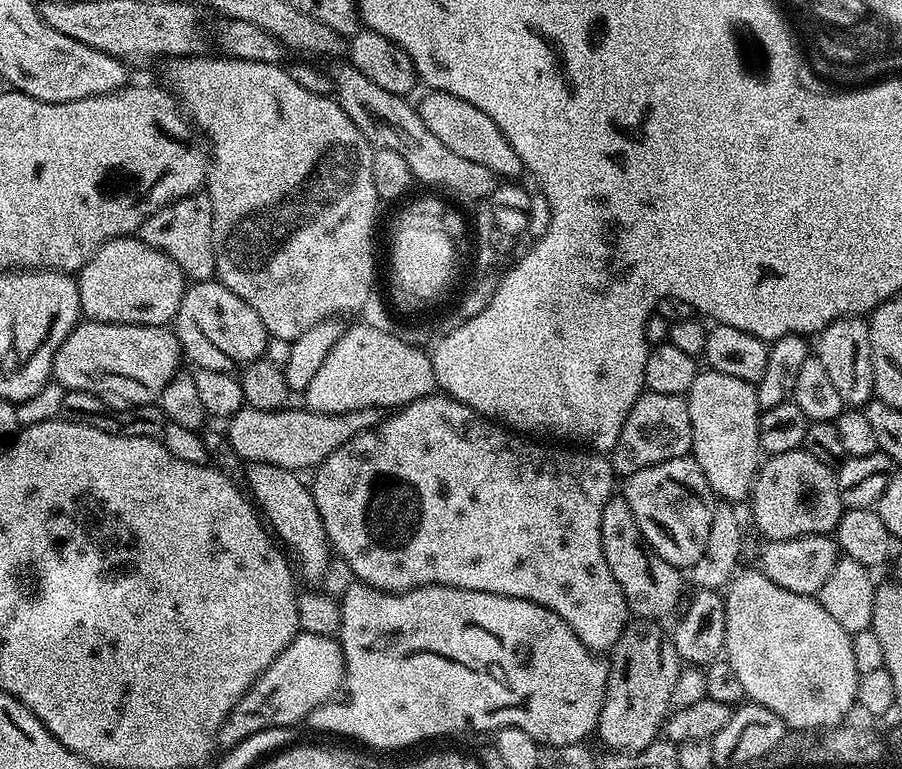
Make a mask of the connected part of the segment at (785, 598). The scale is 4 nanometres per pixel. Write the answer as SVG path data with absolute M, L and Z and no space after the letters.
M762 571L743 572L732 577L723 598L726 610L724 656L728 664L734 666L745 697L778 714L785 726L797 732L815 732L843 725L849 719L848 711L857 707L856 691L861 678L858 666L854 666L851 635L826 614L819 599L782 590L782 586L770 582Z

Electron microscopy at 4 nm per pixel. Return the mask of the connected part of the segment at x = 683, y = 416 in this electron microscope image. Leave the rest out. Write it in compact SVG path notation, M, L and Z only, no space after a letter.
M645 391L628 411L622 434L610 453L610 463L621 477L646 470L646 466L658 466L670 458L686 456L692 450L692 431L690 430L690 410L684 396L658 394Z

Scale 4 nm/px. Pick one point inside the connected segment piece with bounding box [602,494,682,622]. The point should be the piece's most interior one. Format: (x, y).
(651, 586)

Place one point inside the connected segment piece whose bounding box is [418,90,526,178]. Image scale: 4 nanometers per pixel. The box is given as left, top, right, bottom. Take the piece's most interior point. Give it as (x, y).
(464, 128)

